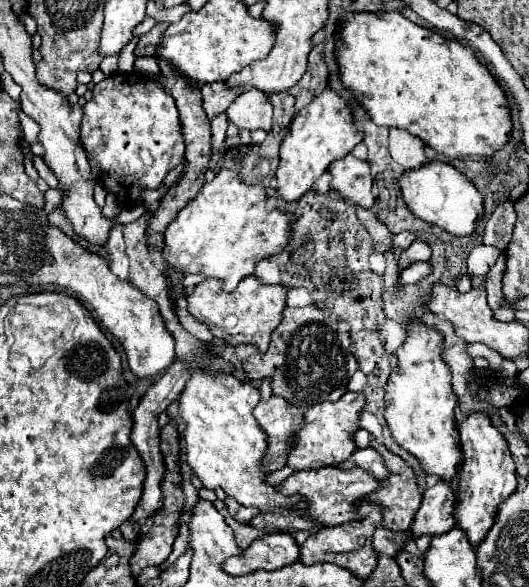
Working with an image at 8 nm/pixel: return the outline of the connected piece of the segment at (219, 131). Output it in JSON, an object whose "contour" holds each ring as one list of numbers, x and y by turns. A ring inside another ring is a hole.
{"contour":[[220,114,212,120,212,148,214,152,220,152,224,148,224,140,226,140,226,114]]}

